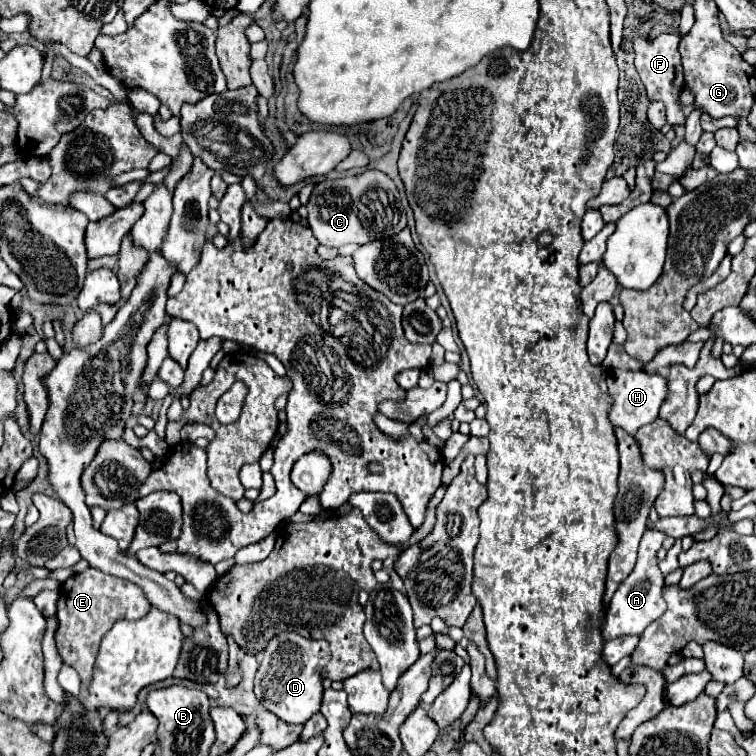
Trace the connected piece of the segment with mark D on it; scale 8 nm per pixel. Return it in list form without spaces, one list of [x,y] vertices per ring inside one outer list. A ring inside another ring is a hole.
[[[294,631],[276,633],[264,647],[262,661],[254,677],[256,699],[286,723],[306,723],[316,711],[320,711],[324,693],[322,669],[326,667],[328,659],[332,659],[328,641],[304,639]]]

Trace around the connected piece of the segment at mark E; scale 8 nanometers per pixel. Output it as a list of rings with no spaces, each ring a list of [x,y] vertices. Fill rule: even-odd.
[[[88,567],[86,571],[76,573],[66,583],[62,583],[56,611],[56,647],[62,661],[78,671],[84,689],[88,689],[88,683],[92,681],[100,639],[112,629],[112,623],[120,619],[140,619],[150,611],[150,607],[152,605],[148,603],[148,597],[144,591],[140,591],[140,587],[136,587],[136,583],[106,575],[94,567]]]

